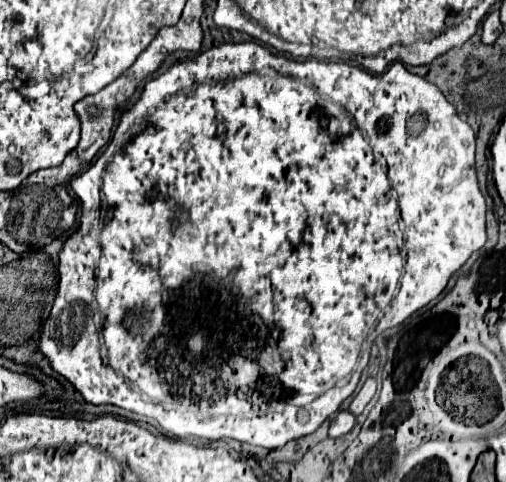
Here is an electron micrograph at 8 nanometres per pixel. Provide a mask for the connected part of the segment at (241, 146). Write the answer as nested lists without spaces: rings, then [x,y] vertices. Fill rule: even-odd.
[[[247,41],[247,43],[221,43],[221,45],[217,45],[217,47],[211,47],[211,49],[207,49],[207,51],[201,51],[201,53],[199,53],[199,55],[197,55],[197,57],[193,57],[193,59],[189,59],[189,57],[185,57],[185,59],[179,59],[179,61],[177,61],[177,63],[175,63],[175,65],[171,65],[171,67],[169,67],[169,69],[167,69],[167,71],[163,71],[163,73],[161,73],[161,75],[159,75],[159,77],[155,77],[155,79],[151,79],[151,81],[149,81],[149,83],[147,83],[147,85],[145,85],[145,87],[143,87],[143,91],[141,91],[141,97],[139,97],[139,101],[137,101],[137,103],[135,103],[135,105],[131,105],[131,107],[129,107],[129,109],[125,109],[125,111],[123,111],[123,113],[121,113],[121,118],[120,118],[120,121],[119,121],[119,124],[132,124],[132,128],[133,128],[133,129],[137,129],[137,133],[133,133],[133,137],[129,137],[129,145],[125,145],[125,149],[121,149],[121,153],[117,153],[117,157],[113,157],[113,161],[109,161],[109,169],[105,169],[105,167],[107,167],[107,159],[109,159],[109,157],[103,157],[103,155],[105,155],[105,151],[103,151],[103,153],[101,153],[101,155],[99,155],[99,157],[97,157],[97,161],[95,161],[95,163],[93,163],[93,165],[91,165],[91,167],[87,167],[87,169],[85,169],[85,171],[83,171],[83,173],[79,173],[79,175],[75,175],[75,177],[73,177],[73,181],[71,181],[71,189],[73,189],[73,191],[75,191],[75,195],[77,195],[77,199],[79,199],[79,205],[81,205],[81,219],[79,219],[79,227],[77,227],[77,229],[75,229],[75,231],[73,231],[73,233],[71,233],[71,235],[69,235],[69,237],[67,237],[67,239],[65,239],[65,243],[63,243],[63,247],[61,247],[61,251],[59,251],[59,267],[57,267],[57,271],[59,271],[59,283],[57,283],[57,297],[55,297],[55,299],[53,299],[53,307],[51,307],[51,313],[49,313],[49,319],[47,319],[47,321],[45,321],[45,323],[43,323],[43,327],[41,327],[41,337],[39,337],[39,345],[37,345],[37,347],[39,347],[39,351],[41,351],[41,353],[43,353],[43,355],[45,355],[45,357],[47,357],[47,359],[49,359],[49,365],[51,365],[51,369],[53,369],[53,371],[55,371],[55,373],[57,373],[57,375],[61,375],[61,377],[65,377],[65,379],[67,379],[67,381],[69,381],[69,383],[71,383],[71,385],[73,385],[73,389],[75,389],[75,391],[77,391],[77,393],[79,393],[79,395],[81,395],[81,397],[83,397],[83,399],[85,399],[85,401],[87,401],[87,403],[93,403],[93,405],[101,405],[101,403],[109,403],[109,405],[115,405],[115,407],[121,407],[121,409],[125,409],[125,411],[133,411],[133,413],[139,413],[139,415],[145,415],[145,417],[151,417],[151,419],[155,419],[155,421],[157,421],[157,423],[158,423],[158,426],[159,426],[159,427],[160,427],[160,433],[161,433],[161,434],[163,434],[163,435],[164,435],[164,437],[167,437],[167,439],[171,439],[171,440],[174,440],[174,441],[180,441],[180,440],[178,440],[178,439],[173,439],[173,438],[172,438],[172,437],[183,437],[183,438],[182,438],[182,440],[181,440],[181,441],[187,441],[187,443],[191,443],[191,445],[195,445],[195,447],[197,447],[197,446],[199,446],[199,447],[220,447],[220,445],[221,445],[221,444],[219,444],[219,440],[221,440],[221,439],[223,439],[223,446],[221,446],[221,447],[225,447],[225,449],[227,449],[227,453],[229,453],[229,455],[231,455],[231,457],[233,457],[233,459],[240,459],[240,458],[243,458],[243,453],[239,453],[239,451],[235,451],[235,449],[233,449],[233,447],[231,447],[231,445],[229,445],[229,441],[237,441],[237,443],[240,443],[240,442],[241,442],[241,445],[245,445],[245,447],[243,447],[243,449],[247,449],[247,445],[261,445],[261,447],[265,447],[265,449],[277,449],[277,447],[283,447],[283,445],[285,445],[285,443],[289,443],[289,441],[293,441],[293,439],[299,439],[299,437],[303,437],[303,436],[306,436],[306,435],[308,435],[308,434],[310,434],[310,433],[313,433],[313,431],[315,431],[315,430],[316,430],[316,429],[317,429],[317,428],[318,428],[318,427],[319,427],[319,426],[320,426],[320,425],[321,425],[321,424],[322,424],[322,423],[323,423],[323,422],[324,422],[324,421],[325,421],[325,420],[326,420],[326,419],[327,419],[327,418],[328,418],[328,417],[331,417],[331,415],[333,415],[333,413],[335,413],[335,411],[337,411],[337,409],[339,409],[339,405],[341,405],[341,403],[343,403],[343,401],[345,401],[345,399],[347,399],[347,397],[349,397],[349,395],[351,395],[351,393],[353,393],[353,392],[354,392],[354,391],[355,391],[355,389],[356,389],[356,387],[357,387],[357,383],[358,383],[358,382],[359,382],[359,379],[360,379],[360,376],[361,376],[361,373],[362,373],[362,371],[363,371],[363,369],[364,369],[364,368],[365,368],[365,367],[366,367],[366,366],[367,366],[367,364],[368,364],[368,362],[369,362],[369,352],[364,352],[364,353],[363,353],[363,354],[362,354],[362,356],[361,356],[361,359],[360,359],[360,361],[359,361],[359,357],[360,357],[360,355],[361,355],[361,347],[363,347],[363,345],[362,345],[362,343],[363,343],[363,342],[364,342],[364,340],[365,340],[365,341],[367,341],[367,343],[371,343],[371,341],[373,341],[373,337],[375,337],[375,335],[379,335],[379,333],[381,333],[381,331],[385,331],[385,329],[389,329],[389,327],[397,327],[397,325],[401,325],[401,323],[403,323],[403,321],[405,321],[405,319],[407,319],[407,317],[411,317],[411,315],[413,315],[413,313],[415,313],[415,311],[419,311],[419,309],[421,309],[421,307],[425,307],[425,305],[427,305],[427,303],[429,303],[429,301],[433,301],[433,299],[435,299],[435,297],[437,297],[437,295],[439,295],[439,293],[441,293],[441,291],[443,291],[443,289],[445,289],[445,287],[447,287],[447,281],[449,281],[449,277],[451,277],[451,275],[453,275],[453,273],[455,273],[455,271],[457,271],[457,269],[459,269],[459,267],[461,267],[461,265],[463,265],[463,263],[465,263],[465,261],[467,261],[467,259],[469,259],[469,257],[471,257],[471,255],[473,255],[473,253],[475,253],[475,251],[477,251],[477,249],[481,249],[481,247],[483,247],[483,245],[485,245],[485,241],[487,241],[487,233],[485,233],[485,211],[487,211],[487,205],[485,205],[485,199],[483,199],[483,195],[481,195],[481,191],[479,191],[479,185],[477,185],[477,175],[475,175],[475,133],[473,133],[473,129],[471,129],[471,127],[469,127],[469,125],[467,125],[467,123],[465,123],[465,121],[461,121],[461,119],[459,119],[459,117],[457,117],[457,111],[455,111],[455,107],[453,107],[453,105],[451,105],[451,103],[449,103],[449,101],[447,101],[447,99],[445,99],[445,97],[443,97],[443,93],[441,93],[441,91],[439,91],[439,89],[437,89],[437,87],[435,87],[435,85],[433,85],[433,83],[429,83],[429,81],[425,81],[425,79],[423,79],[423,77],[419,77],[419,75],[413,75],[413,73],[409,73],[409,70],[408,70],[408,69],[407,69],[407,67],[406,67],[406,66],[405,66],[405,65],[404,65],[404,64],[403,64],[403,63],[399,63],[399,61],[395,61],[395,62],[394,62],[394,63],[393,63],[393,65],[390,65],[390,67],[389,67],[389,69],[387,69],[387,71],[385,71],[385,73],[381,73],[381,75],[371,75],[371,73],[369,73],[369,71],[363,71],[363,69],[361,69],[361,67],[355,67],[355,65],[349,65],[349,63],[333,63],[333,61],[317,61],[317,59],[306,59],[306,60],[302,60],[302,61],[295,61],[295,59],[289,59],[289,57],[283,57],[283,55],[273,55],[273,53],[269,53],[269,51],[267,51],[267,49],[265,49],[265,47],[261,47],[261,45],[253,45],[253,41]],[[421,133],[425,133],[425,149],[421,149]],[[371,145],[375,145],[375,147],[377,147],[377,151],[379,151],[379,153],[381,153],[381,155],[383,155],[383,157],[385,157],[385,159],[387,159],[387,167],[389,167],[389,177],[391,177],[391,183],[393,183],[393,187],[395,187],[395,189],[397,189],[397,193],[399,193],[399,209],[401,209],[401,219],[403,219],[403,223],[405,223],[405,225],[407,225],[407,229],[405,229],[405,236],[404,236],[404,232],[403,232],[403,231],[401,231],[401,229],[400,229],[400,228],[399,228],[399,225],[398,225],[398,222],[397,222],[397,220],[398,220],[398,218],[395,218],[395,214],[398,214],[398,213],[397,213],[397,212],[396,212],[396,211],[395,211],[395,208],[396,208],[396,207],[391,207],[391,203],[389,203],[389,191],[391,191],[391,185],[389,185],[389,179],[387,179],[387,173],[385,173],[385,171],[381,171],[381,163],[379,163],[379,161],[377,161],[377,159],[375,159],[375,157],[373,157],[373,149],[371,149]],[[309,147],[319,147],[319,153],[323,153],[323,155],[321,155],[321,157],[319,157],[319,161],[315,161],[315,165],[309,165],[309,161],[311,161],[311,159],[309,159],[309,155],[307,155],[307,153],[309,153]],[[101,193],[105,193],[105,201],[107,201],[107,205],[109,205],[109,215],[111,215],[111,217],[109,217],[109,221],[105,221],[105,225],[103,225],[103,231],[101,231],[101,223],[99,223],[99,207],[101,207]],[[399,277],[401,277],[401,289],[399,289],[399,291],[397,291],[397,295],[395,295],[395,301],[391,301],[391,303],[389,303],[389,295],[393,295],[393,291],[395,291],[395,289],[397,289],[397,287],[399,287]],[[101,321],[103,321],[103,335],[107,335],[107,347],[109,347],[109,351],[107,351],[107,353],[111,353],[111,357],[109,357],[109,361],[113,361],[113,359],[115,359],[115,361],[121,361],[121,363],[115,363],[115,365],[117,365],[117,367],[109,367],[109,363],[107,363],[107,365],[103,365],[103,361],[101,361],[101,335],[99,335],[99,333],[101,333]],[[374,323],[376,323],[376,324],[377,324],[377,329],[373,329],[373,333],[369,333],[369,325],[373,325],[373,324],[374,324]],[[109,325],[119,325],[119,327],[113,327],[113,329],[111,329],[111,331],[107,331],[107,333],[105,333],[105,329],[107,329],[107,327],[109,327]],[[59,331],[61,331],[61,337],[63,337],[63,339],[61,339],[61,341],[63,341],[63,351],[61,351],[61,355],[59,355]],[[358,361],[359,361],[359,363],[358,363],[358,366],[357,366],[357,369],[356,369],[356,371],[355,371],[355,372],[354,372],[354,373],[353,373],[353,377],[351,377],[351,379],[349,379],[349,383],[347,383],[347,385],[345,385],[345,387],[333,387],[333,385],[335,385],[335,383],[337,383],[337,381],[341,381],[341,379],[345,379],[345,377],[347,377],[347,375],[348,375],[348,378],[349,378],[349,376],[350,376],[350,375],[351,375],[351,374],[352,374],[352,372],[353,372],[353,371],[354,371],[354,370],[353,370],[353,367],[355,367],[355,363],[357,363],[357,362],[358,362]]]

